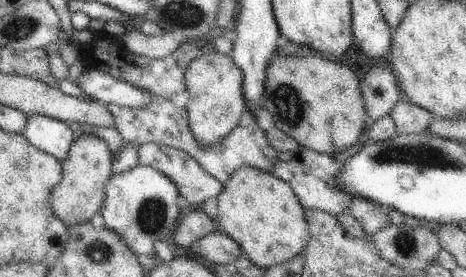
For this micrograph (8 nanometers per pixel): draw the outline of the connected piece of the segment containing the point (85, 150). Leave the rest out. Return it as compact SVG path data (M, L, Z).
M80 135L72 143L68 158L63 162L63 177L60 184L52 191L53 211L54 214L70 228L72 225L79 225L83 222L90 221L91 218L102 208L105 197L105 184L111 177L112 161L114 153L108 149L108 144L96 135Z

